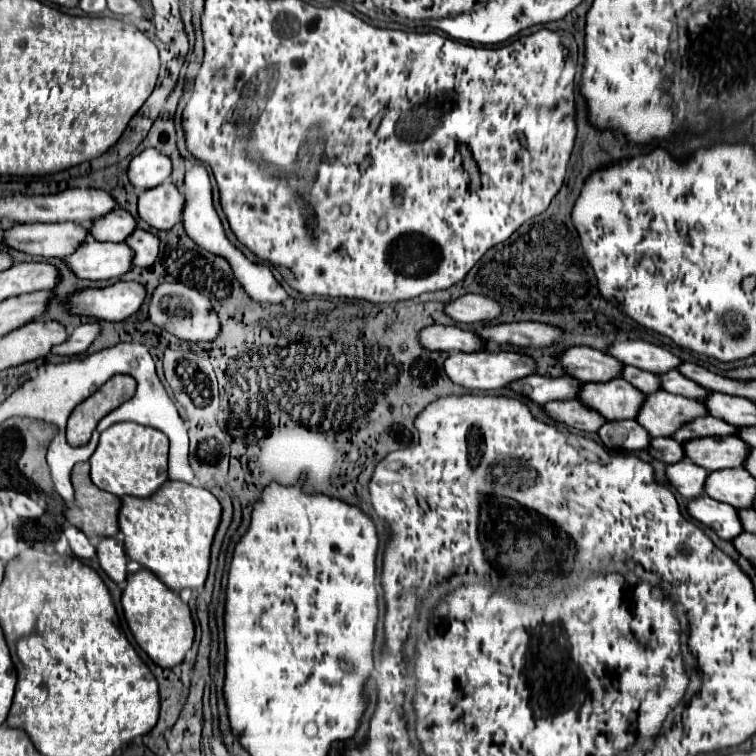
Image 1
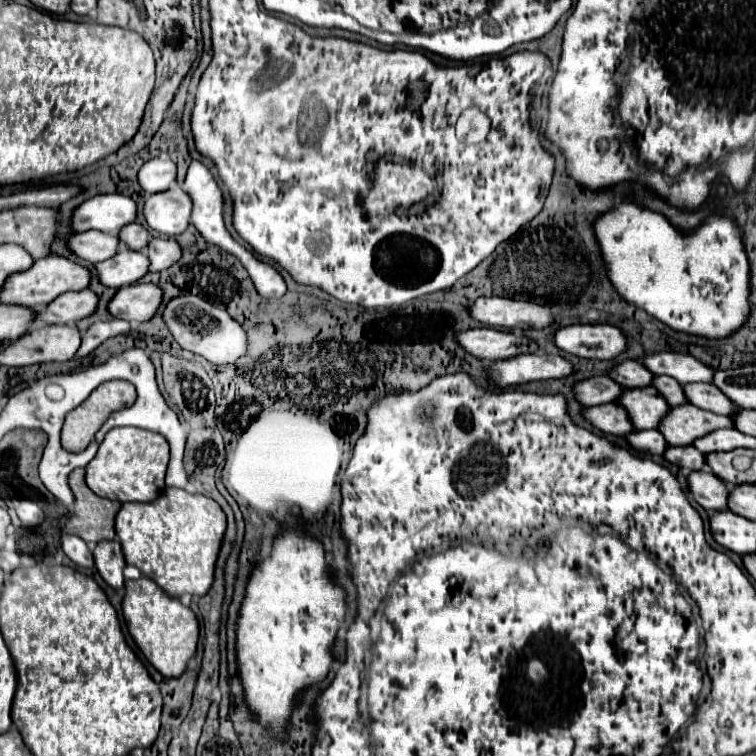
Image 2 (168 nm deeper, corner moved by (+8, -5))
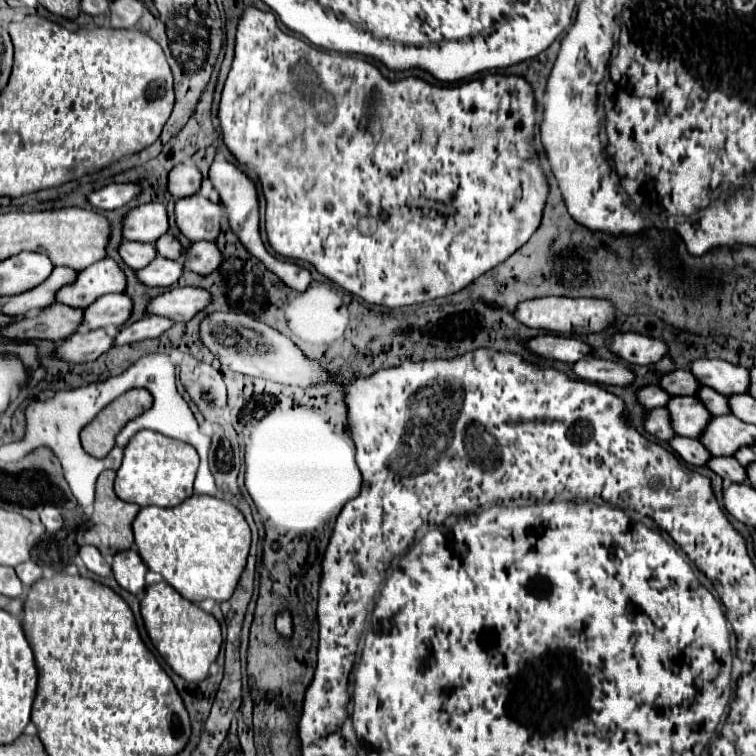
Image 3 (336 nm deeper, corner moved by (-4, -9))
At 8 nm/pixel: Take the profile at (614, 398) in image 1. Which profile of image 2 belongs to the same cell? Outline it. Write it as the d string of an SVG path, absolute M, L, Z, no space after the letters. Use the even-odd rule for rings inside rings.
M650 386L646 388L624 388L624 398L616 402L618 406L624 406L628 410L628 416L632 418L632 424L636 430L656 428L658 422L668 412L666 400Z

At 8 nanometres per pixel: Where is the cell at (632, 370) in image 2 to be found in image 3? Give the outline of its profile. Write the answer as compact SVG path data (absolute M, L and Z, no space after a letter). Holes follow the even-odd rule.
M676 370L670 374L664 374L660 380L660 386L670 396L696 396L696 386L700 386L698 378L690 370Z

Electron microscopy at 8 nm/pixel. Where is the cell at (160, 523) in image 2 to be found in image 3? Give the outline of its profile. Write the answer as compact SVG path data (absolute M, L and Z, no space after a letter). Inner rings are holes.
M194 494L176 508L156 508L156 506L142 508L134 520L134 538L146 566L152 572L162 574L162 578L168 584L172 584L186 600L200 602L212 598L216 602L226 602L234 594L240 574L246 566L252 536L250 536L248 522L244 520L242 512L236 506L216 496Z

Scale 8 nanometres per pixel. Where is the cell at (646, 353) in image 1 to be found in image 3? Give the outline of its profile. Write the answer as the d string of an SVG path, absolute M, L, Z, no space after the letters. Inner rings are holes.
M696 360L690 364L692 374L704 384L720 394L746 394L750 370L742 366L734 366L724 360Z

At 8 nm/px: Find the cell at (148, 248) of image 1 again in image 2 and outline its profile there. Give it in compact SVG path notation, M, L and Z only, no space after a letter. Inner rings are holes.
M152 238L148 242L148 260L150 260L150 272L160 272L172 266L180 258L182 250L176 240L172 238Z

